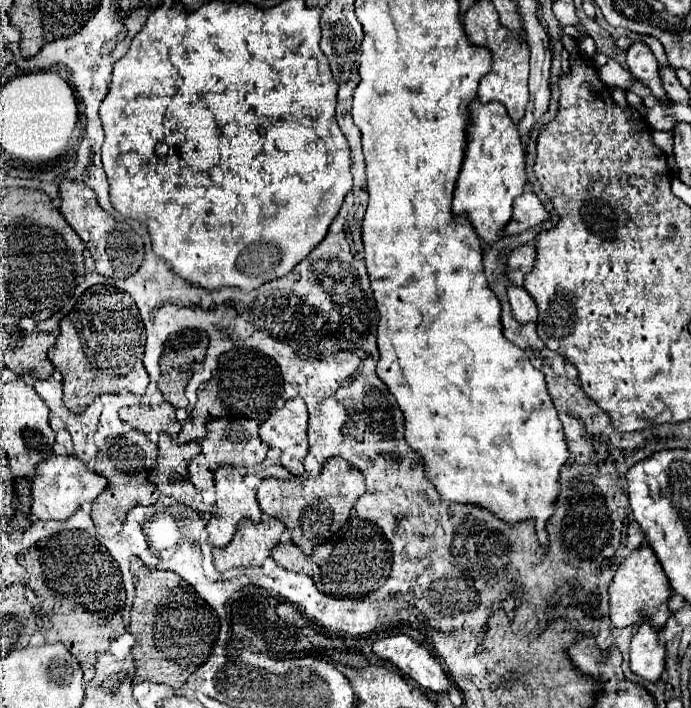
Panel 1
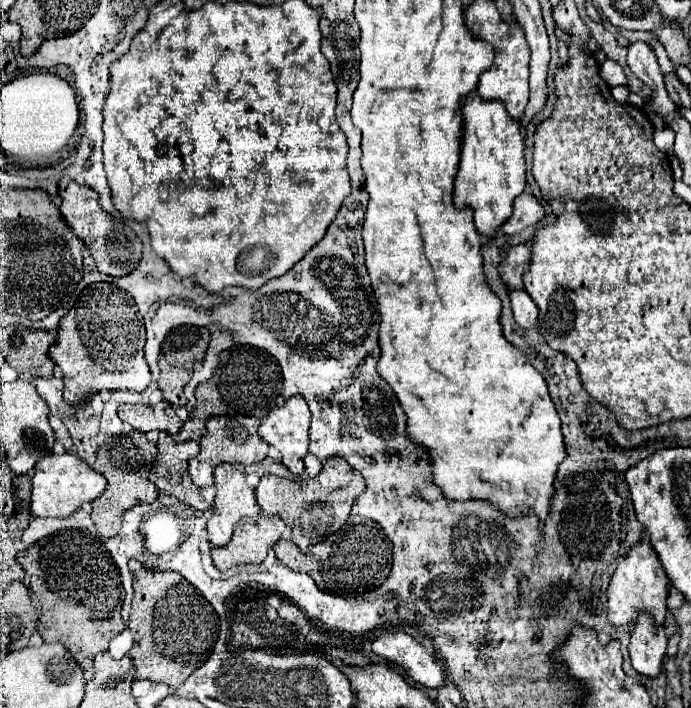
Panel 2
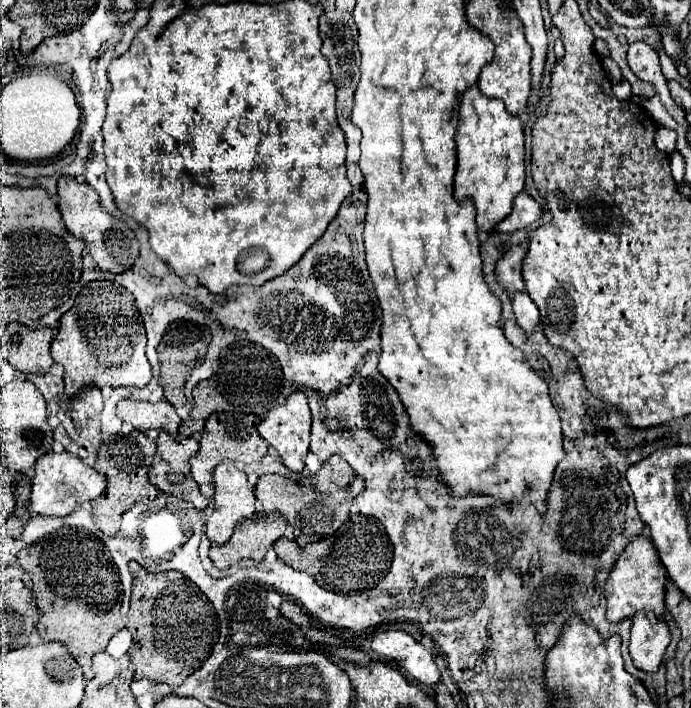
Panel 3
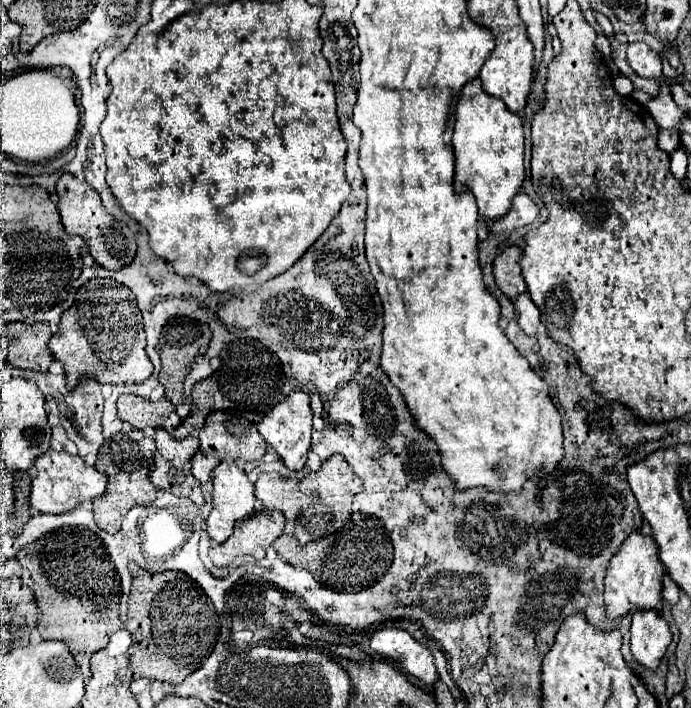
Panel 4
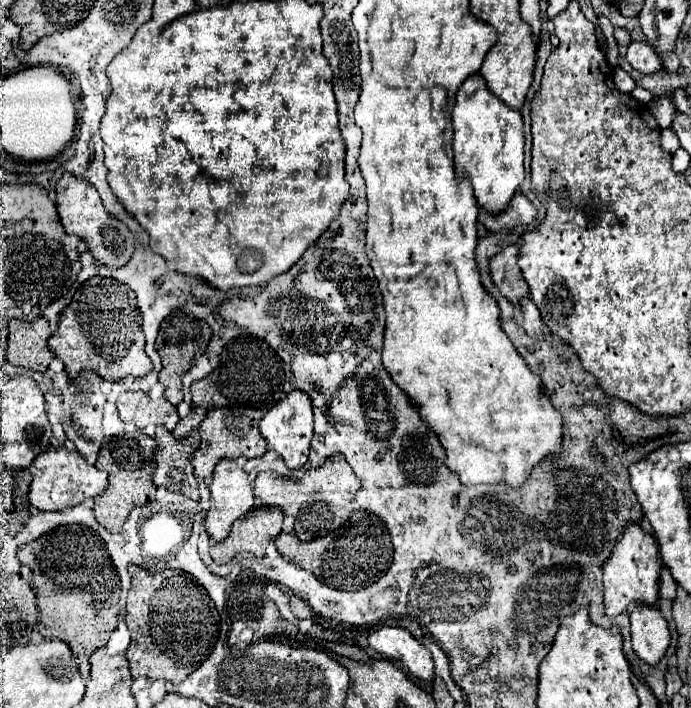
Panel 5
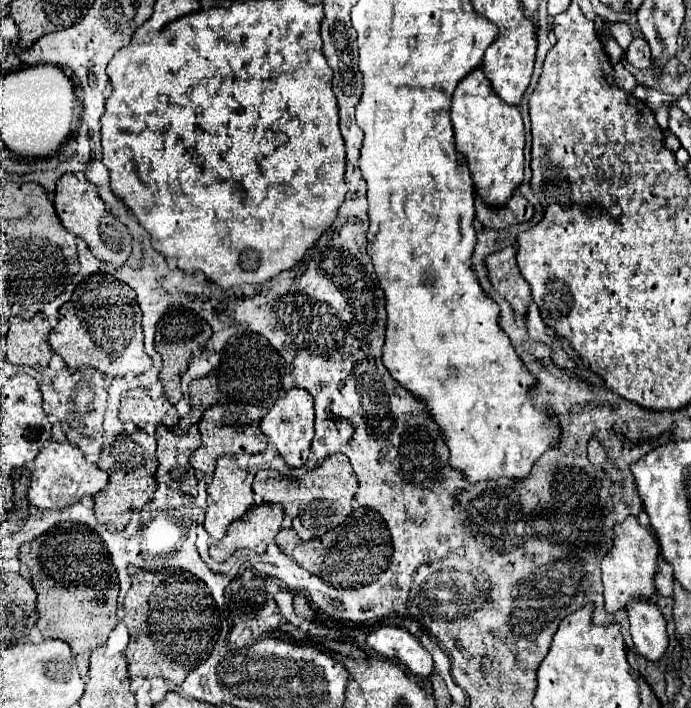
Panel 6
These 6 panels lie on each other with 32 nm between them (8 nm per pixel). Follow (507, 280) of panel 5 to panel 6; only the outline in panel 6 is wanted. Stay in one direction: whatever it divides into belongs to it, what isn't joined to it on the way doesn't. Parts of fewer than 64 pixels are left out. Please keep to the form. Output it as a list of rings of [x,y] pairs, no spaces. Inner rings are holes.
[[[508,246],[504,250],[498,250],[494,254],[488,254],[484,258],[488,278],[494,286],[494,290],[510,302],[514,314],[524,318],[524,312],[528,310],[528,304],[532,302],[528,282],[522,278],[518,266],[516,266],[516,250],[514,246]]]

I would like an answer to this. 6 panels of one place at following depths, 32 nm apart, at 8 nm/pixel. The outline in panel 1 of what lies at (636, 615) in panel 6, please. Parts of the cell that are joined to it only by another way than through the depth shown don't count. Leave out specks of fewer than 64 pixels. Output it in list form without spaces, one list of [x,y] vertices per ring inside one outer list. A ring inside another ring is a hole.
[[[640,624],[630,644],[630,668],[644,680],[658,680],[664,672],[666,640],[662,630],[654,630],[652,624]]]

